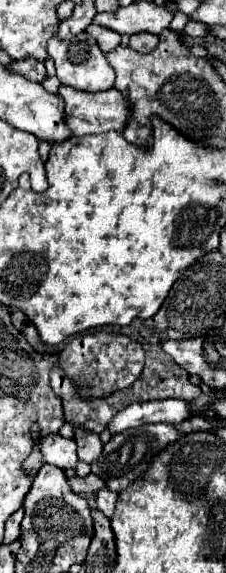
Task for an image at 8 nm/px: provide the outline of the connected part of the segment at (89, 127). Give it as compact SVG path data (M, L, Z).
M62 86L58 94L66 104L66 126L74 136L102 134L110 130L122 134L122 126L126 126L126 118L130 118L126 98L122 98L114 88L98 94L86 94L82 90Z

